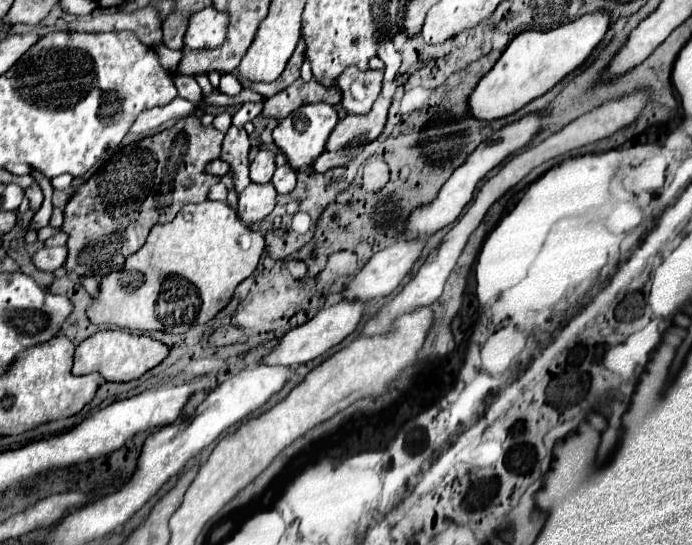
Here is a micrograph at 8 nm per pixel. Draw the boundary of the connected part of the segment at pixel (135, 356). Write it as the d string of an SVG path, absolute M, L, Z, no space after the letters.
M121 329L97 331L93 333L93 337L87 337L85 341L81 341L81 345L77 345L73 375L87 375L97 371L107 381L133 381L145 375L149 369L157 367L167 357L167 353L167 345L149 335L133 335Z

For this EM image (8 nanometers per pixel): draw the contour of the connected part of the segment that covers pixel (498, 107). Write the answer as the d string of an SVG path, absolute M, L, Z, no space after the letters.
M599 11L595 15L583 15L557 29L519 33L503 51L493 69L485 73L477 87L471 91L467 99L469 115L479 121L495 121L519 111L521 107L555 87L565 75L575 71L593 53L593 49L605 37L607 29L609 13Z

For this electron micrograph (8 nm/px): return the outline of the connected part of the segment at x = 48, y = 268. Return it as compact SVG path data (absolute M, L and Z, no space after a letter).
M43 247L39 249L35 255L33 255L33 265L39 269L39 271L45 271L45 273L53 273L55 269L63 267L67 259L67 249L65 247Z

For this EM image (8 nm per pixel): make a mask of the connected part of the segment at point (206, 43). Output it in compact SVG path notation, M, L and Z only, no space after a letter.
M205 7L199 13L193 13L185 33L185 45L189 49L217 49L227 39L229 15L213 7Z

